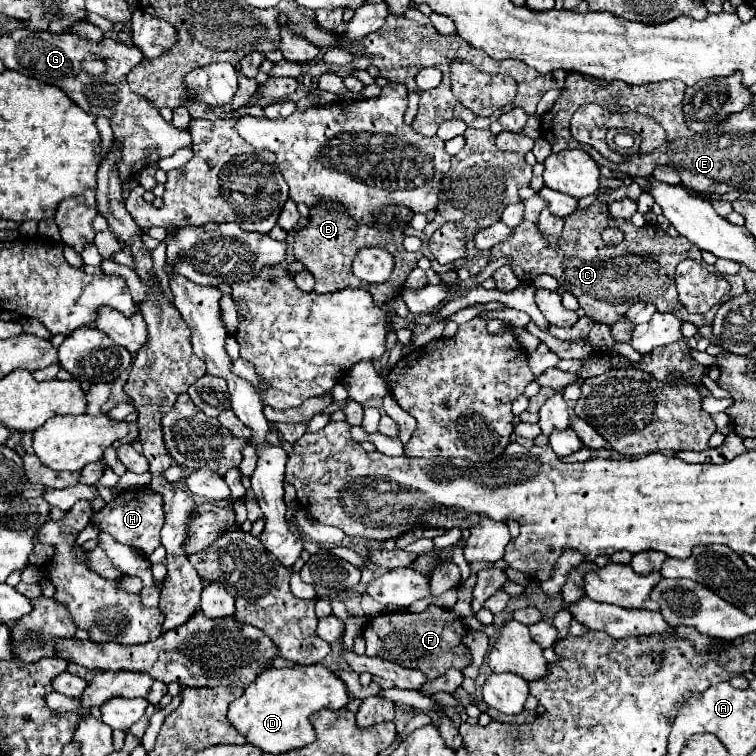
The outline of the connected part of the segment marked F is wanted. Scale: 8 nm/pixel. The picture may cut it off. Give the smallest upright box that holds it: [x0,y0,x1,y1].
[364,606,472,680]

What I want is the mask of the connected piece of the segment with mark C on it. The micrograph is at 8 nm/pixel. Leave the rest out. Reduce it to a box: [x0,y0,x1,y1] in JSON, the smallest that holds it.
[490,200,706,326]

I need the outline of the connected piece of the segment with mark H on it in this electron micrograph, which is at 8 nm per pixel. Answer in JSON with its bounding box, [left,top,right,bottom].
[92,488,164,556]

